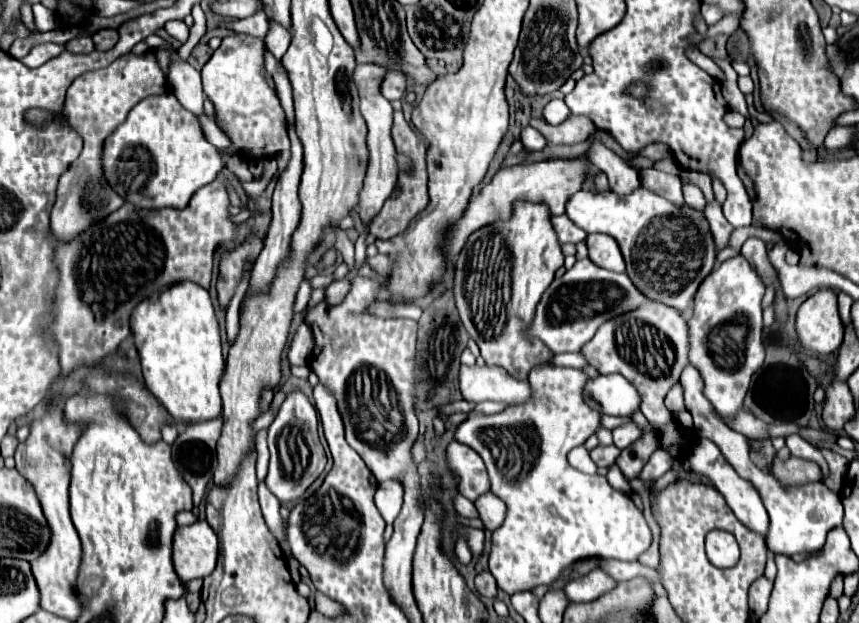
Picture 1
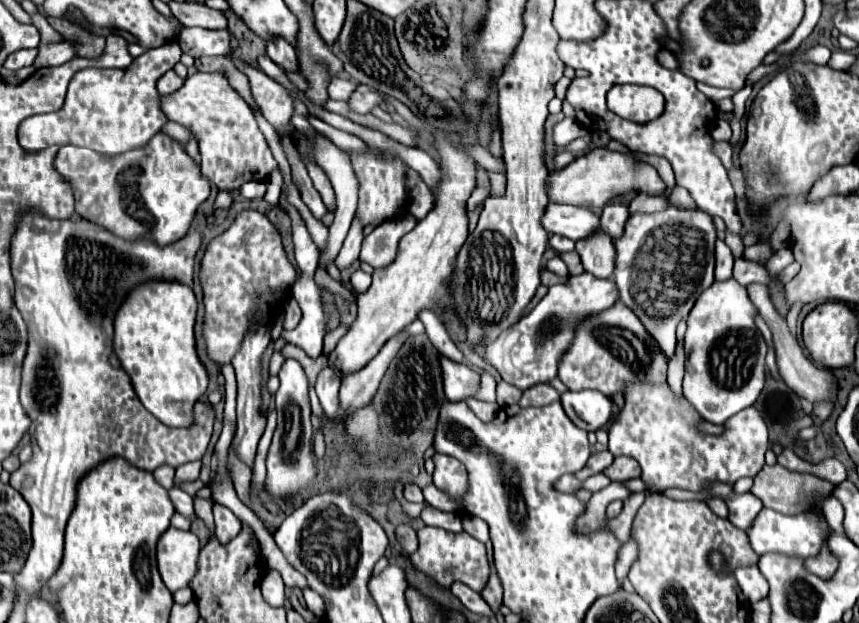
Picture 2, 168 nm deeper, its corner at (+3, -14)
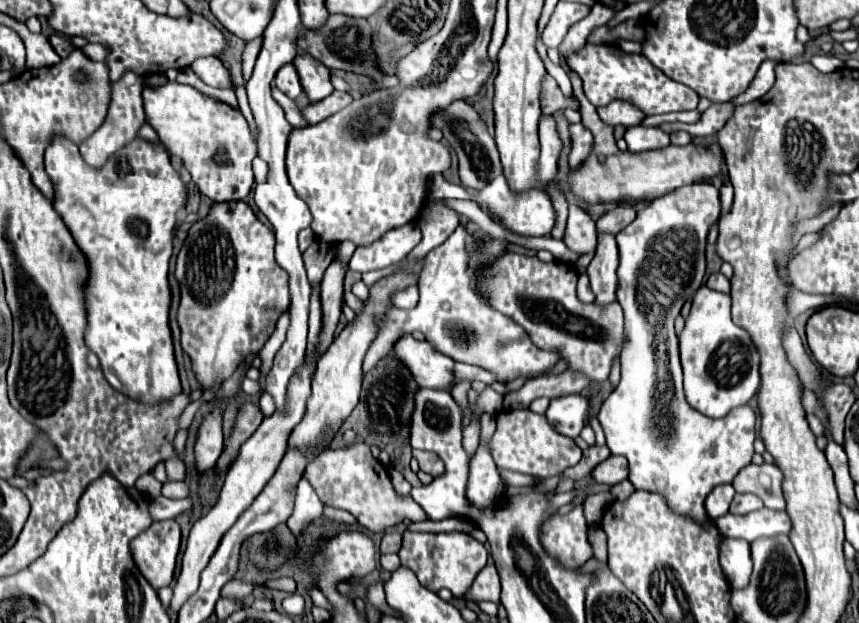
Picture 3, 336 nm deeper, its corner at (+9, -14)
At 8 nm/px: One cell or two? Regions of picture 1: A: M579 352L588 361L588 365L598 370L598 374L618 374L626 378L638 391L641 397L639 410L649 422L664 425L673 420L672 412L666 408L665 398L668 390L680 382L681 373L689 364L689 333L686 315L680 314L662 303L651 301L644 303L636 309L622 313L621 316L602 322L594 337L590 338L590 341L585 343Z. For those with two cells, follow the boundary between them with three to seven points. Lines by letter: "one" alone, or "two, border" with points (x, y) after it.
A: one

